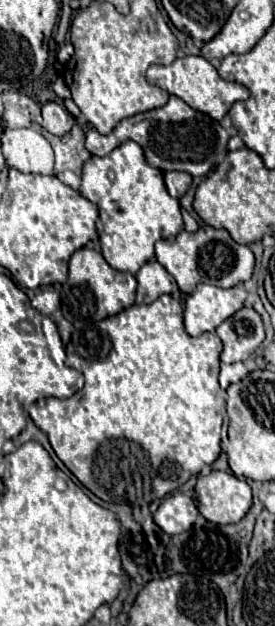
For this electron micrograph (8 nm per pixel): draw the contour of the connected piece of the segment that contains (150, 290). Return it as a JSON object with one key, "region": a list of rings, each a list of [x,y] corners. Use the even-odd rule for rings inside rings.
{"region":[[[148,261],[138,273],[138,291],[136,291],[136,303],[152,303],[164,293],[172,293],[174,279],[168,275],[168,271],[158,261]]]}

